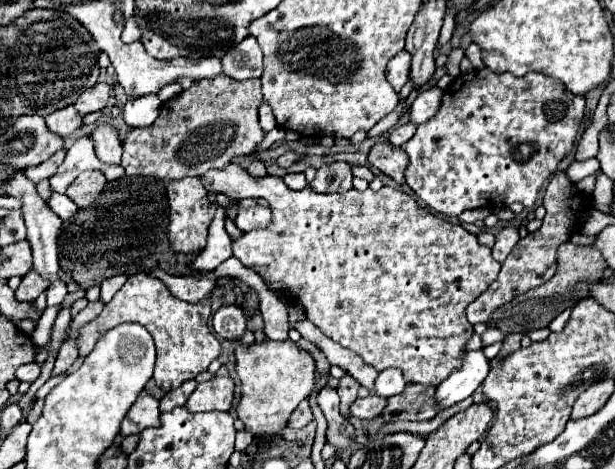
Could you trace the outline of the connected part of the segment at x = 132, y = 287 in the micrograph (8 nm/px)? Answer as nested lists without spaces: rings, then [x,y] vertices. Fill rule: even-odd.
[[[139,273],[127,279],[127,283],[105,305],[99,317],[95,317],[93,321],[85,323],[79,329],[77,349],[81,357],[87,357],[105,331],[121,323],[141,323],[143,327],[147,327],[157,347],[157,363],[153,379],[159,389],[171,391],[177,389],[183,381],[195,379],[199,373],[207,371],[209,363],[217,359],[221,345],[213,335],[213,331],[209,329],[209,319],[211,319],[211,295],[199,303],[187,303],[173,297],[163,281]]]

